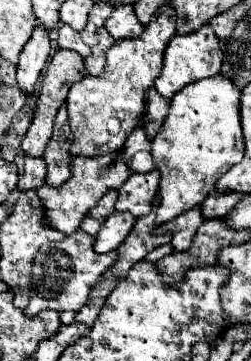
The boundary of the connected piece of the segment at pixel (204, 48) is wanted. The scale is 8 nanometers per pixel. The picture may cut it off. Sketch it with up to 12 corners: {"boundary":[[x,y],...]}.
{"boundary":[[211,25],[175,35],[155,81],[171,99],[217,75],[221,49]]}

